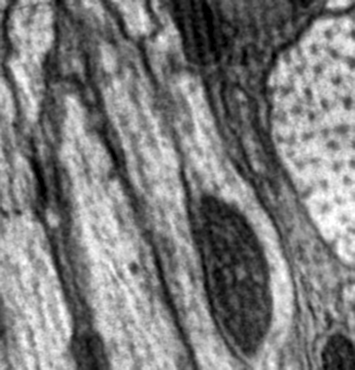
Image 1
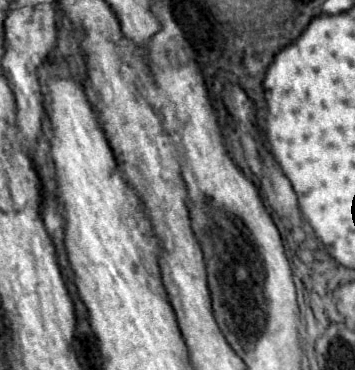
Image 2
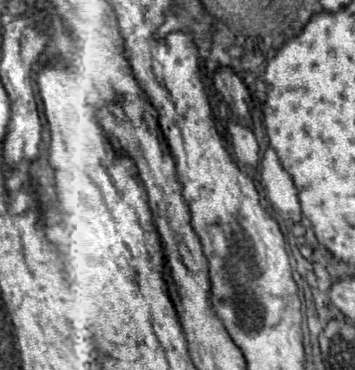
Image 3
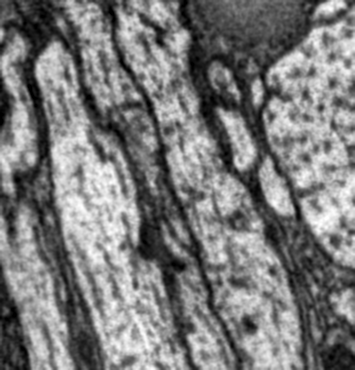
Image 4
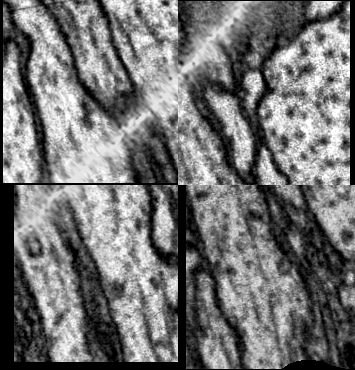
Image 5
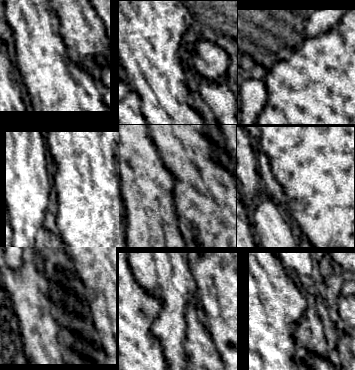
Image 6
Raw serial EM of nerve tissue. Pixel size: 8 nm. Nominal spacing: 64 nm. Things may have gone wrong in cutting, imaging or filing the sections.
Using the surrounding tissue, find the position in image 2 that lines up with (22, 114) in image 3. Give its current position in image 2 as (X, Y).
(22, 108)

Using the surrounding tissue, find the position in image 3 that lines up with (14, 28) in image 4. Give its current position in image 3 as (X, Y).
(14, 33)

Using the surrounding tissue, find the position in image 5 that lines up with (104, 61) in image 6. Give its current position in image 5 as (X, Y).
(112, 77)

